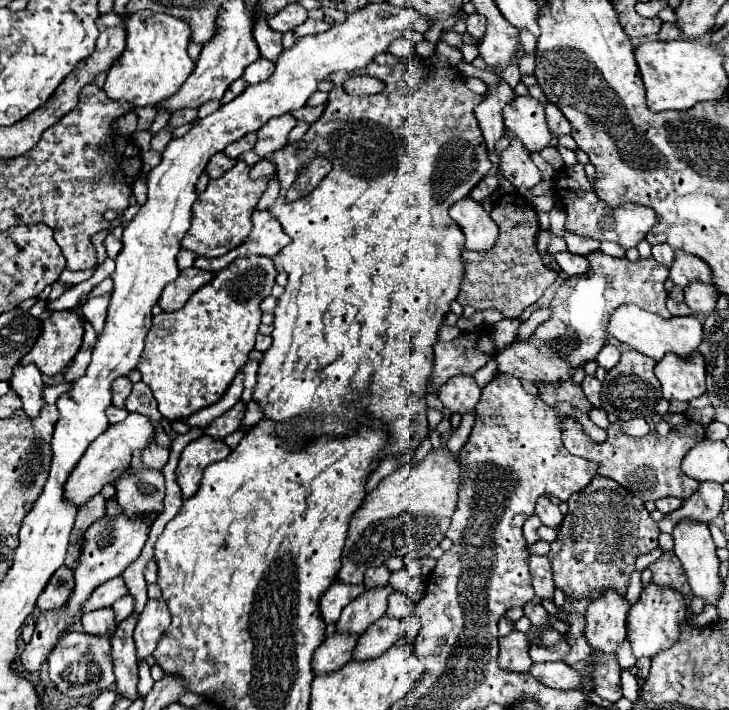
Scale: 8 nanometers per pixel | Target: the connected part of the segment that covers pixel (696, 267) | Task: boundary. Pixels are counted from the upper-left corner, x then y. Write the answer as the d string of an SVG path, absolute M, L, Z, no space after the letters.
M675 251L675 259L673 265L669 267L669 277L673 279L675 285L687 287L689 281L701 279L701 281L709 281L711 283L711 271L707 267L707 263L703 263L699 257L695 255L687 255L685 251Z

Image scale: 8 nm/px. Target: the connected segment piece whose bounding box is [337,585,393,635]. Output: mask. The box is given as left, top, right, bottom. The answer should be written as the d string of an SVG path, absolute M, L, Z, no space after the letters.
M391 585L367 589L363 595L353 599L341 613L337 621L337 633L355 633L361 635L371 623L387 611L387 599L393 593Z

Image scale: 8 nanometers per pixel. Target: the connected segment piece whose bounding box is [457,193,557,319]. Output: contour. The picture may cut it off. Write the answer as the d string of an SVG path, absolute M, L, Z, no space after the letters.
M505 193L497 199L491 209L491 217L499 227L499 237L495 245L487 253L463 251L465 261L465 279L463 291L457 301L467 307L471 305L475 311L497 309L507 319L517 319L529 305L537 303L545 289L557 279L557 273L549 271L541 263L541 255L537 251L537 213L535 207L519 193Z

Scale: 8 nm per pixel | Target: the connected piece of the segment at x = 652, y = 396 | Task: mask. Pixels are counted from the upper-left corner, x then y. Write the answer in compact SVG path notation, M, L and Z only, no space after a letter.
M623 351L619 363L607 371L601 389L601 405L607 413L615 413L619 421L631 421L635 417L653 415L655 405L661 401L661 383L653 373L655 361L639 351Z

